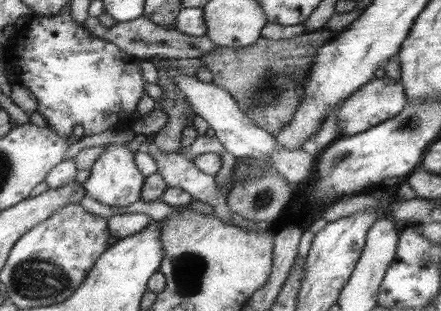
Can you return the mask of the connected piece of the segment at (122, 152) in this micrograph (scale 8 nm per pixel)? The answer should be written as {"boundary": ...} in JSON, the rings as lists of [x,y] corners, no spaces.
{"boundary":[[[109,144],[104,146],[100,156],[95,159],[88,169],[90,174],[82,183],[85,195],[92,197],[99,203],[109,207],[121,207],[129,205],[140,199],[140,191],[143,187],[143,175],[137,171],[133,153],[129,151],[126,144]]]}

